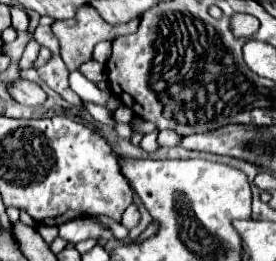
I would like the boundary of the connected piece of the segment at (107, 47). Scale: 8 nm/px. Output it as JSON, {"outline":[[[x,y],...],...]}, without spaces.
{"outline":[[[100,41],[100,43],[94,47],[94,59],[96,59],[98,63],[106,63],[110,55],[112,55],[112,43]]]}

